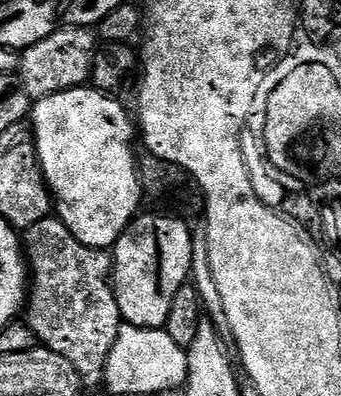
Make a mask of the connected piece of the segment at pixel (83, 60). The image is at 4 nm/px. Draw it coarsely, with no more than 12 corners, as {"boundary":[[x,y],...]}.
{"boundary":[[60,27],[21,54],[31,98],[83,88],[99,38]]}

